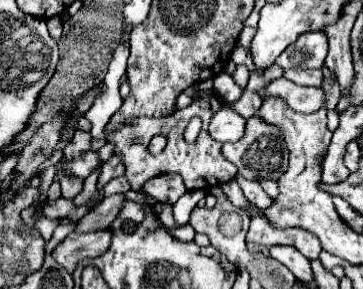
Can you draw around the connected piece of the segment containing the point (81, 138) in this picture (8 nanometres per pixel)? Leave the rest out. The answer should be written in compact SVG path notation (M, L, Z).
M77 130L77 132L73 134L73 140L65 146L63 156L71 160L73 156L81 156L81 154L87 152L87 150L89 150L89 132L81 132L81 130Z

